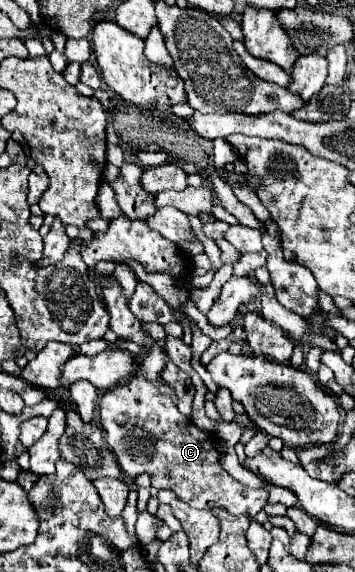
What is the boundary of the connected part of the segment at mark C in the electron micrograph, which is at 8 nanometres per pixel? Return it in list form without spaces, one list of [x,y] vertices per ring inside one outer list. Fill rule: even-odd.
[[[108,283],[102,291],[106,309],[110,313],[110,329],[124,339],[140,343],[148,349],[140,363],[136,377],[126,385],[116,385],[106,391],[100,399],[100,425],[106,433],[106,443],[116,455],[116,461],[126,477],[138,477],[148,473],[152,477],[152,487],[172,489],[180,499],[190,503],[190,507],[204,509],[208,503],[228,509],[232,515],[256,517],[256,513],[266,505],[266,489],[250,489],[236,481],[222,467],[222,453],[216,449],[214,435],[200,431],[190,417],[182,415],[178,409],[176,391],[162,381],[160,373],[166,365],[166,353],[150,337],[140,331],[140,321],[130,313],[128,301],[116,283]]]

